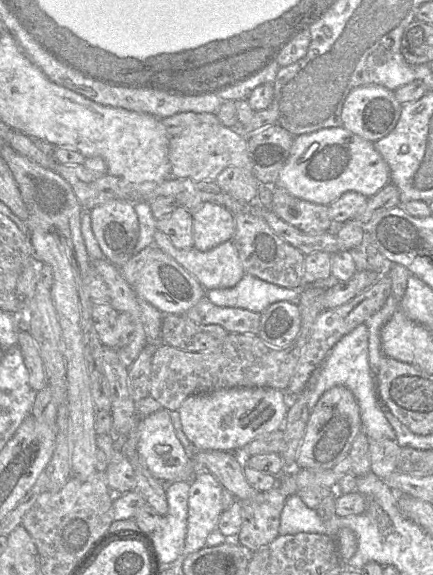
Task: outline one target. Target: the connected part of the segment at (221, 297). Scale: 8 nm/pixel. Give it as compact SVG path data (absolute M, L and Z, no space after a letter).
M250 274L231 288L206 290L208 300L219 307L231 307L262 313L271 304L279 301L297 303L299 291L284 288Z

